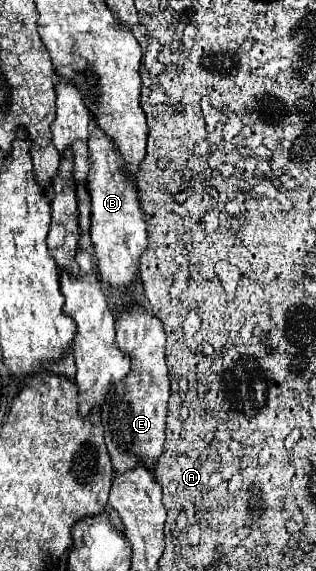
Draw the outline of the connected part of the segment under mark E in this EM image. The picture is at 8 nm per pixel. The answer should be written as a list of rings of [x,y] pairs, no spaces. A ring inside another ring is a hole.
[[[130,305],[118,313],[116,319],[116,343],[130,357],[130,373],[116,383],[114,393],[108,391],[102,407],[102,425],[106,429],[106,447],[114,465],[114,471],[126,471],[136,467],[138,461],[152,467],[160,457],[164,445],[166,411],[170,397],[170,379],[164,357],[166,333],[158,317],[148,313],[142,305]]]

